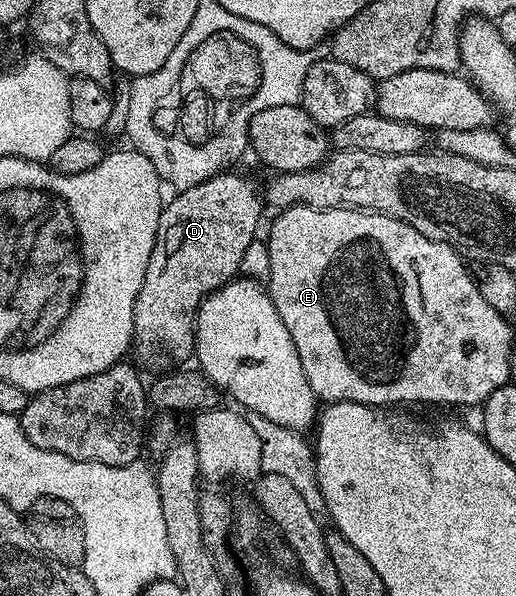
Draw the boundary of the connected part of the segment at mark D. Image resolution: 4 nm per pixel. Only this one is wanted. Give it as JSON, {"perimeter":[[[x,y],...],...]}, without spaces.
{"perimeter":[[[232,172],[215,173],[194,187],[179,190],[175,194],[176,198],[161,208],[154,251],[150,251],[150,263],[146,263],[146,277],[134,303],[132,320],[134,349],[144,357],[160,357],[165,353],[176,361],[184,361],[193,356],[196,348],[197,309],[205,297],[240,273],[242,254],[252,241],[257,240],[256,228],[260,225],[260,212],[266,209],[261,186],[259,189],[250,178]]]}

